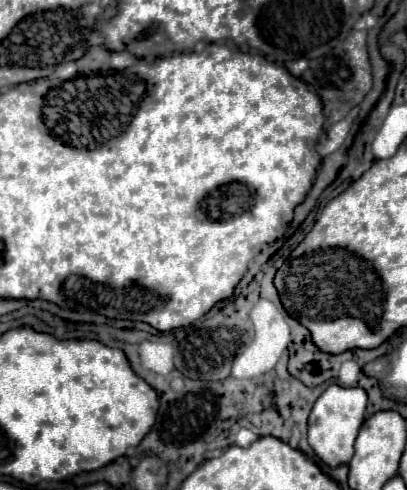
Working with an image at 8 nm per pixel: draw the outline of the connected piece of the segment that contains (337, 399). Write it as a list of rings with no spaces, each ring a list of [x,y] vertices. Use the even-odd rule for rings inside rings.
[[[338,384],[328,386],[322,392],[322,396],[316,400],[316,404],[310,412],[310,418],[308,418],[308,444],[312,446],[316,456],[330,468],[348,464],[352,460],[354,440],[364,422],[366,400],[368,400],[368,396],[362,388],[344,388]]]

